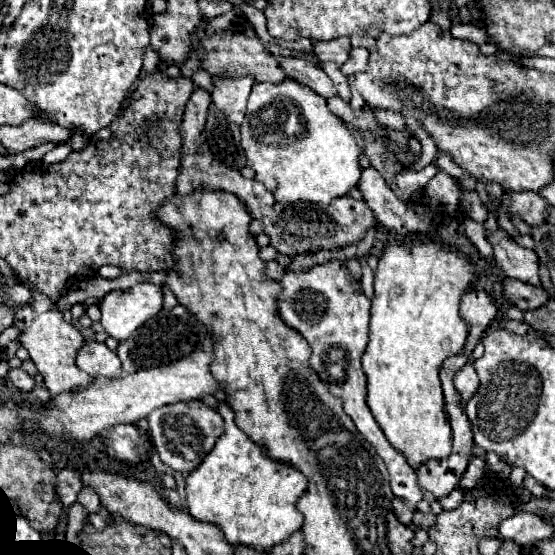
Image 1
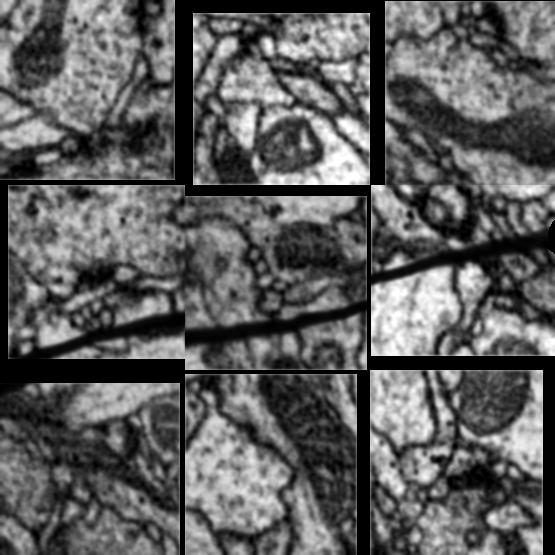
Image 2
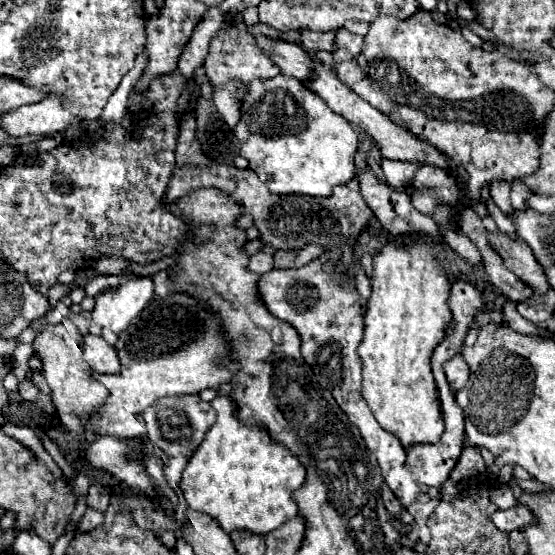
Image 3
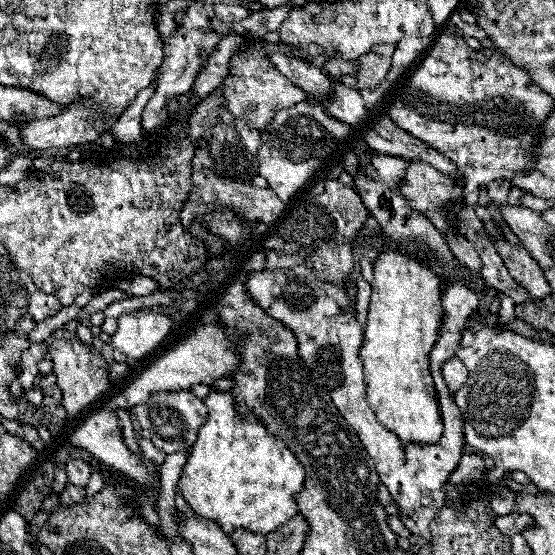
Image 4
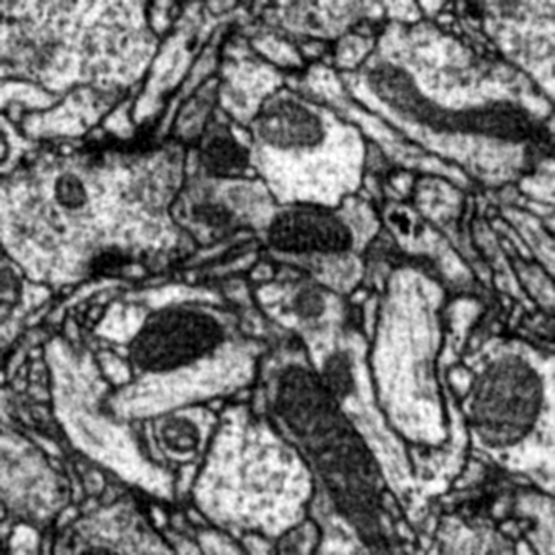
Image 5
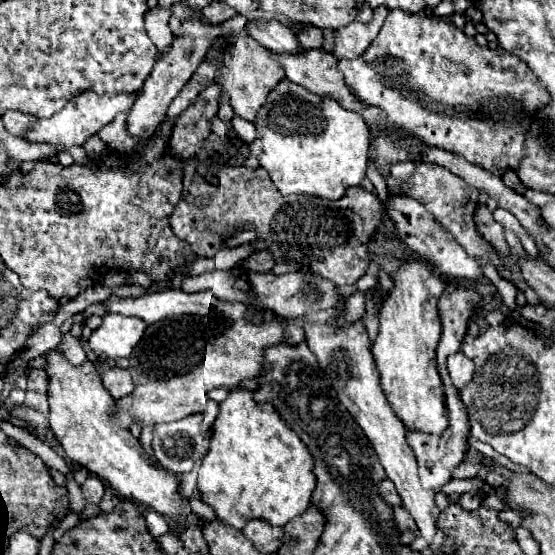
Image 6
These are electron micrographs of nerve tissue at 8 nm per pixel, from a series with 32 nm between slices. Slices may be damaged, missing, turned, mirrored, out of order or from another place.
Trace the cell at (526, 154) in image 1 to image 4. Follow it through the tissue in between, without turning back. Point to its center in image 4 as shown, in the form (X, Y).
(480, 111)

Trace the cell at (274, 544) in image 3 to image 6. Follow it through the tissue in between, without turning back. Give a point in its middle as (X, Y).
(303, 534)

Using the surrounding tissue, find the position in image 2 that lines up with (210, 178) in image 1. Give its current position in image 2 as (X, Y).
(209, 200)

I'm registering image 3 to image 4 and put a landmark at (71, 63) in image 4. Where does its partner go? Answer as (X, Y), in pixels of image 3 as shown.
(58, 49)

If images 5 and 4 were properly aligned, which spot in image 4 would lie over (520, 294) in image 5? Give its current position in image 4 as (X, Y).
(511, 286)

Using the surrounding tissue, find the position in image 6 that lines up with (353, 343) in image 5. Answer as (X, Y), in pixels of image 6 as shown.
(355, 333)

